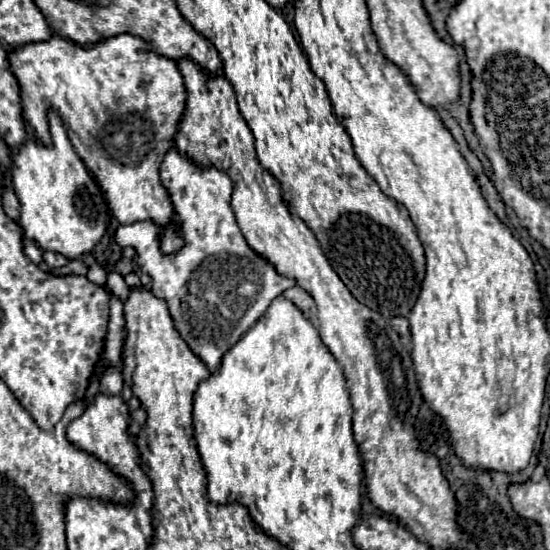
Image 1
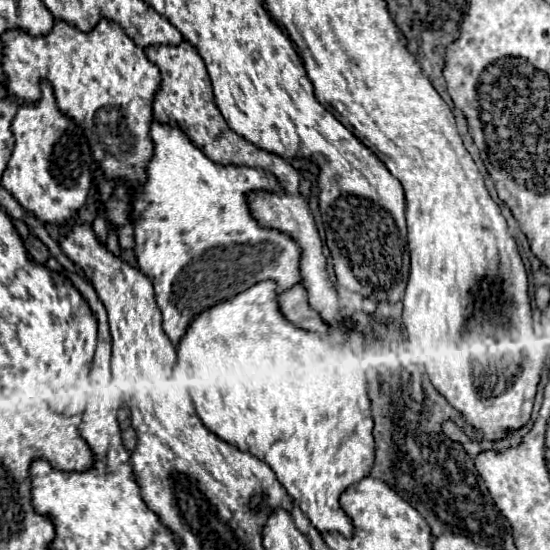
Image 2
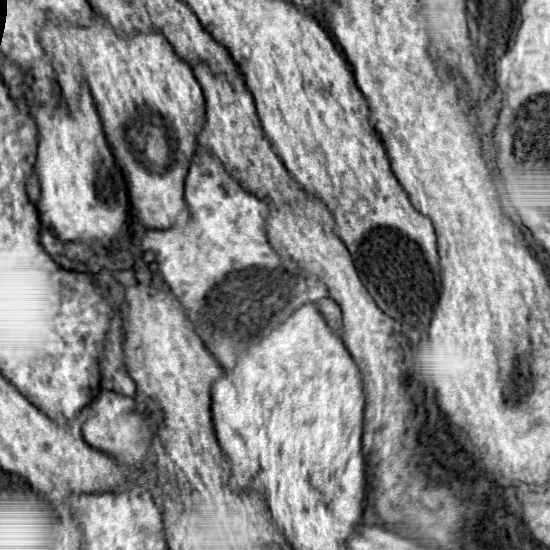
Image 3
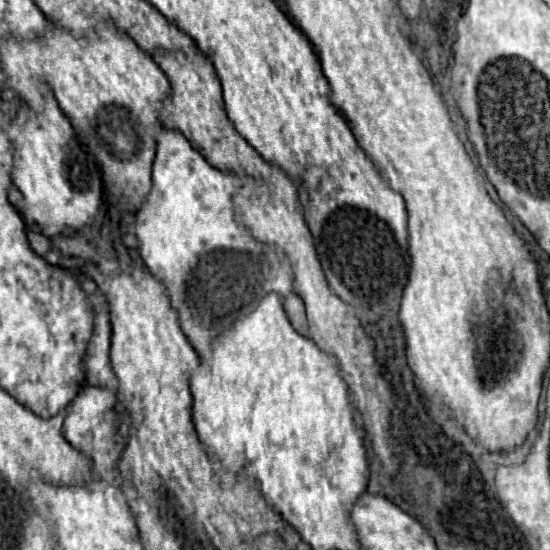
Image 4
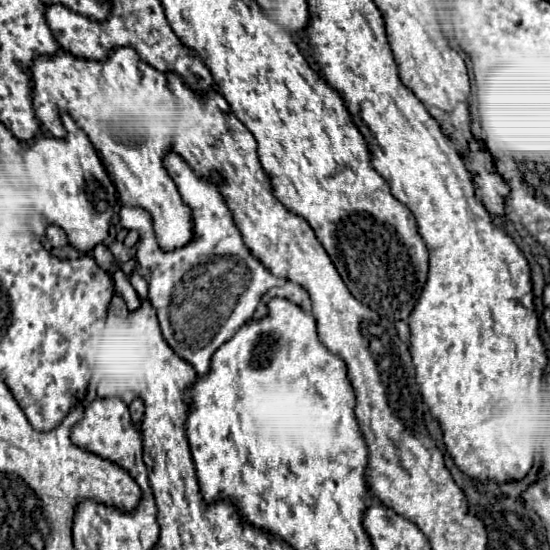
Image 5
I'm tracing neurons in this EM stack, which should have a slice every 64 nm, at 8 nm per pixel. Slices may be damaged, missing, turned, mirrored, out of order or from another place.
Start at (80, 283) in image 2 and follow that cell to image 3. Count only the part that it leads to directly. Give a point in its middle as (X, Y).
(115, 378)

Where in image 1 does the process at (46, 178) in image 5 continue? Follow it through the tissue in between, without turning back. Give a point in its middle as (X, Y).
(61, 210)

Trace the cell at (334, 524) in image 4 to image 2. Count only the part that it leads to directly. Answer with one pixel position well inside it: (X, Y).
(286, 390)

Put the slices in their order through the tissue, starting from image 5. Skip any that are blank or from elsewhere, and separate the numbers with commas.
5, 1, 3, 4, 2

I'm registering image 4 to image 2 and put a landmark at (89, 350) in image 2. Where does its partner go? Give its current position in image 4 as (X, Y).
(80, 338)

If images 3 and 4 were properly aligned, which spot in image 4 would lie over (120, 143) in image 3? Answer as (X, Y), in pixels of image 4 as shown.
(91, 141)

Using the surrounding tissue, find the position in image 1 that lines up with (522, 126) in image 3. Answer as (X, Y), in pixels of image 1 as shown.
(489, 91)

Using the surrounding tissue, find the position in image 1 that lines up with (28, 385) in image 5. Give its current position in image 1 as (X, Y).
(27, 382)

